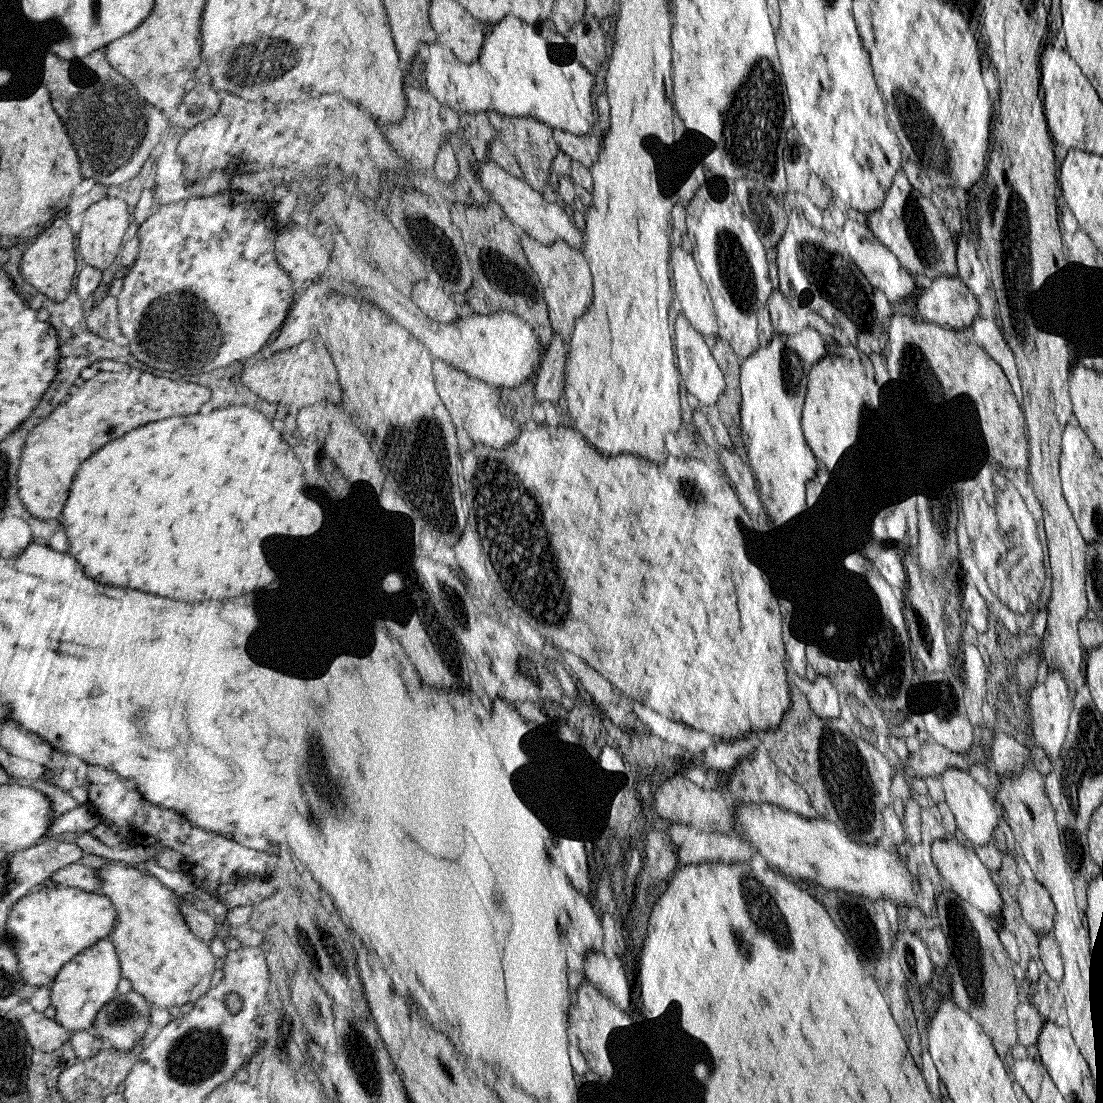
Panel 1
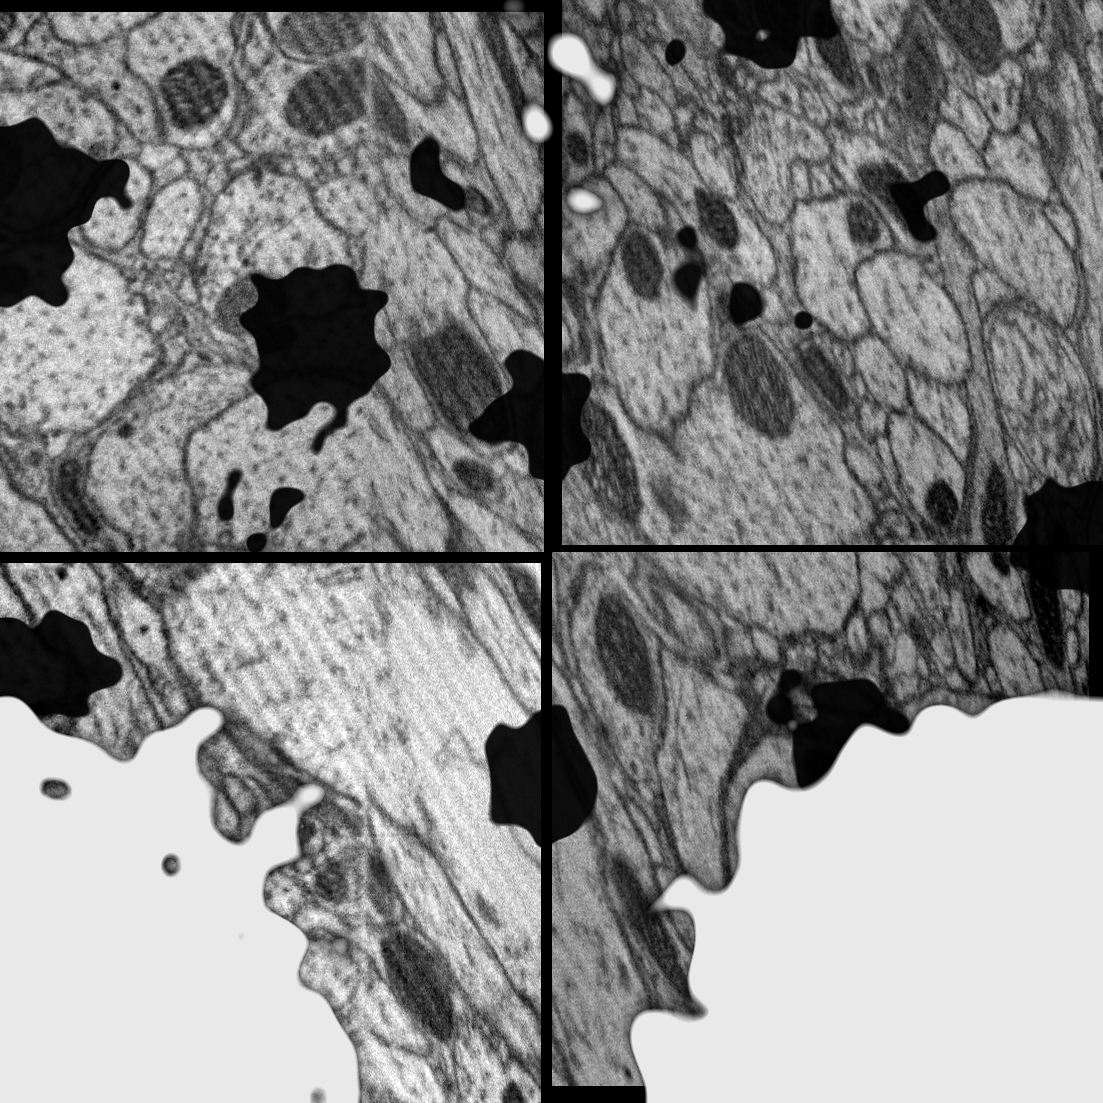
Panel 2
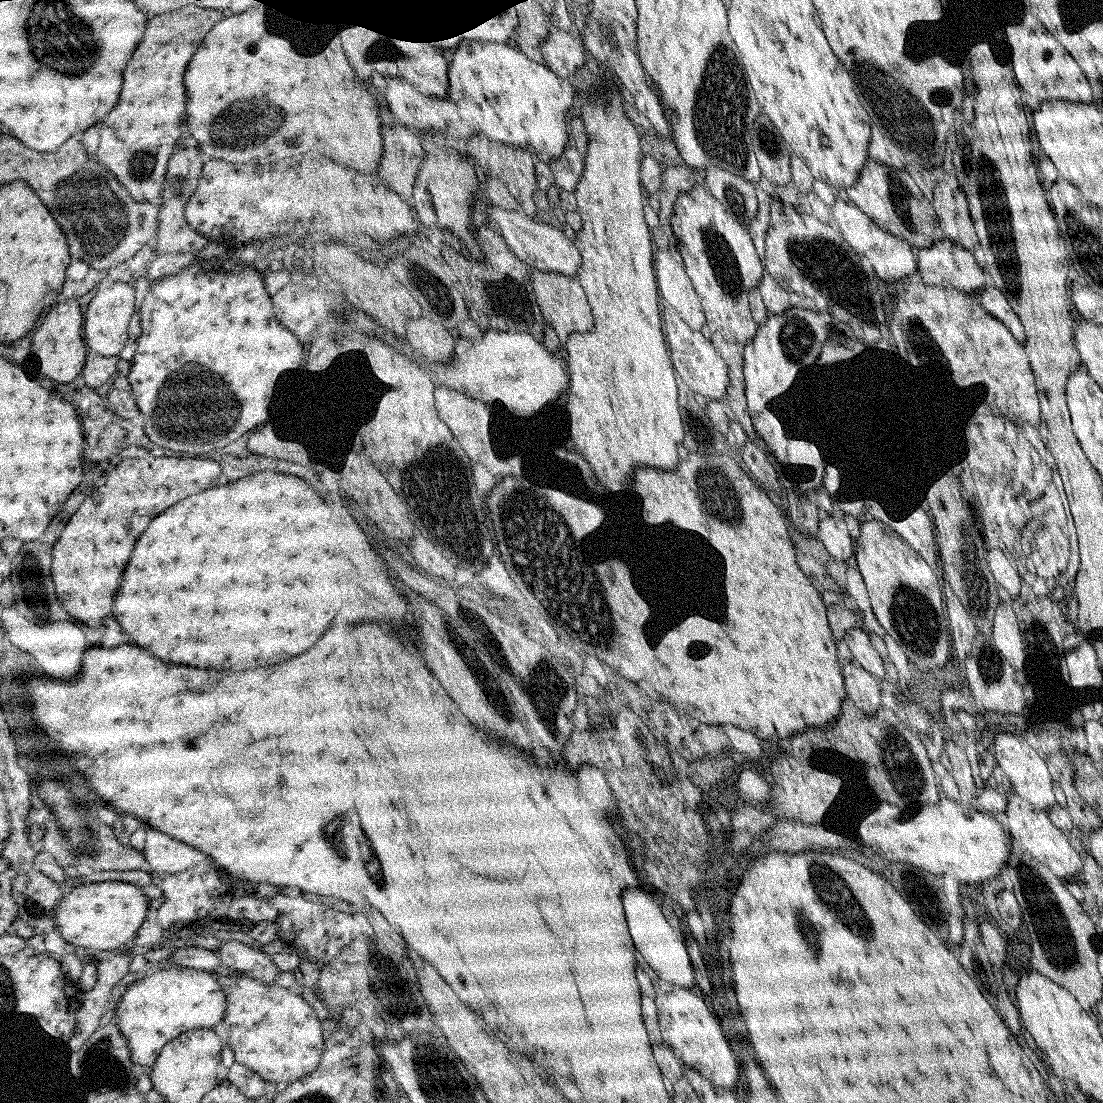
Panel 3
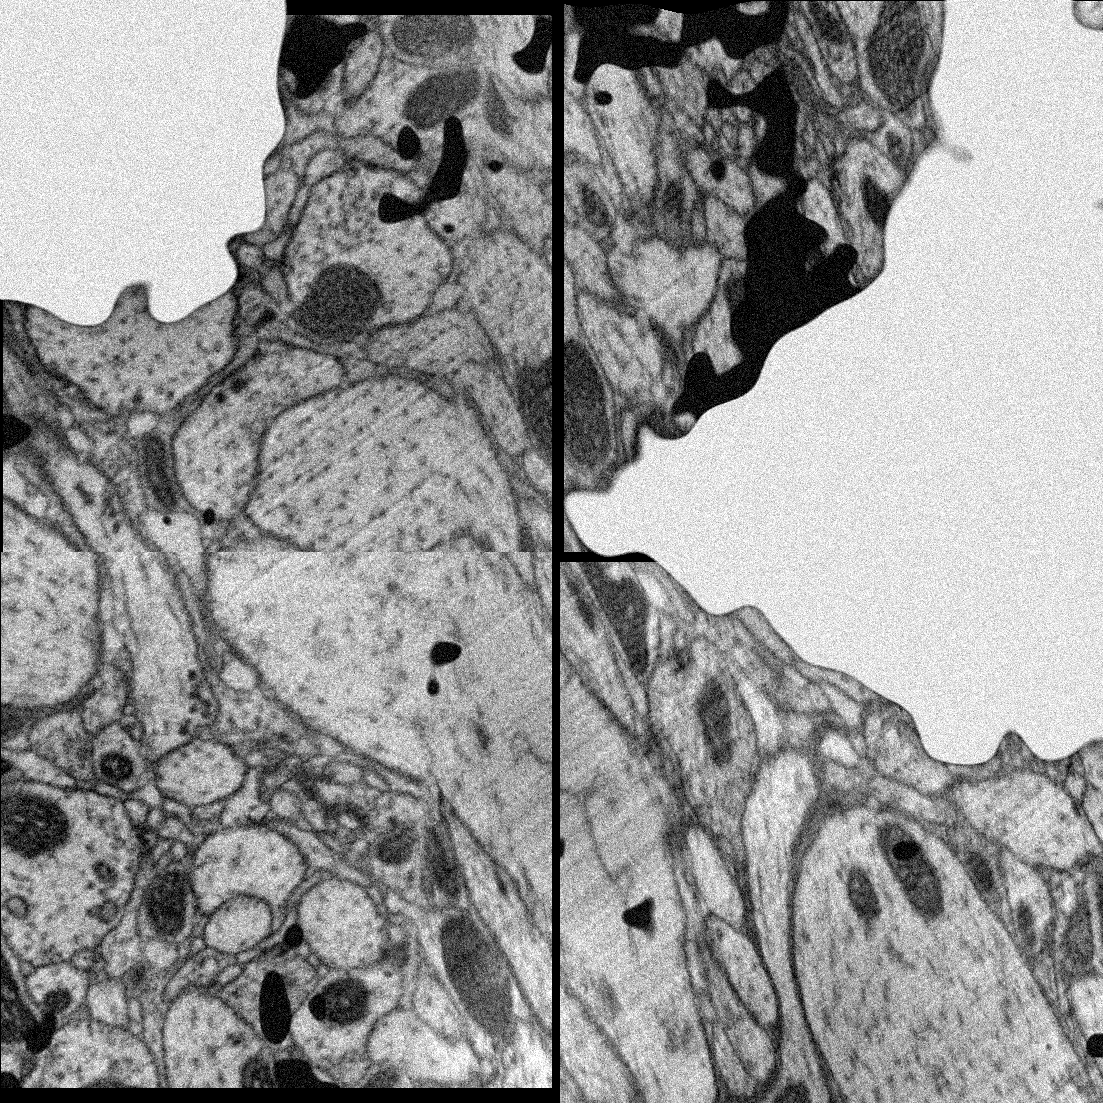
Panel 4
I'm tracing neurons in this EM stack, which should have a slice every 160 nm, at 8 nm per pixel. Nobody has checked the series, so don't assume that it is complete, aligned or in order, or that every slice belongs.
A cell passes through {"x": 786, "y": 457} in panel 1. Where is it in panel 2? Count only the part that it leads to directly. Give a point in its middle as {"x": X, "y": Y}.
{"x": 830, "y": 237}

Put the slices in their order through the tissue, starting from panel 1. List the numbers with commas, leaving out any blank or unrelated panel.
1, 3, 4, 2

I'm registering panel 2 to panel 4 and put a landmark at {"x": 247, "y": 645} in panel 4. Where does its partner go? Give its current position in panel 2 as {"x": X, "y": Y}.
{"x": 176, "y": 686}

